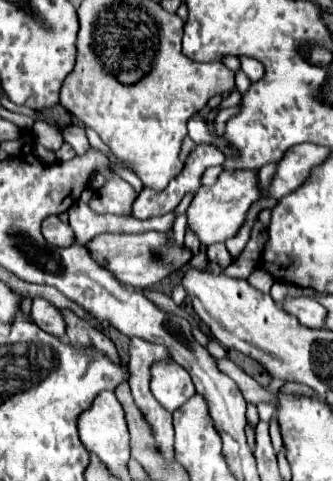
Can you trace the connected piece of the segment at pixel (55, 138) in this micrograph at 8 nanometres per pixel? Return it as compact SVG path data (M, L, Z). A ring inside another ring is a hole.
M35 122L33 130L35 131L35 134L37 134L37 142L42 146L46 146L46 148L50 148L50 150L58 150L58 148L64 144L62 134L60 134L56 128L48 126L45 122Z

